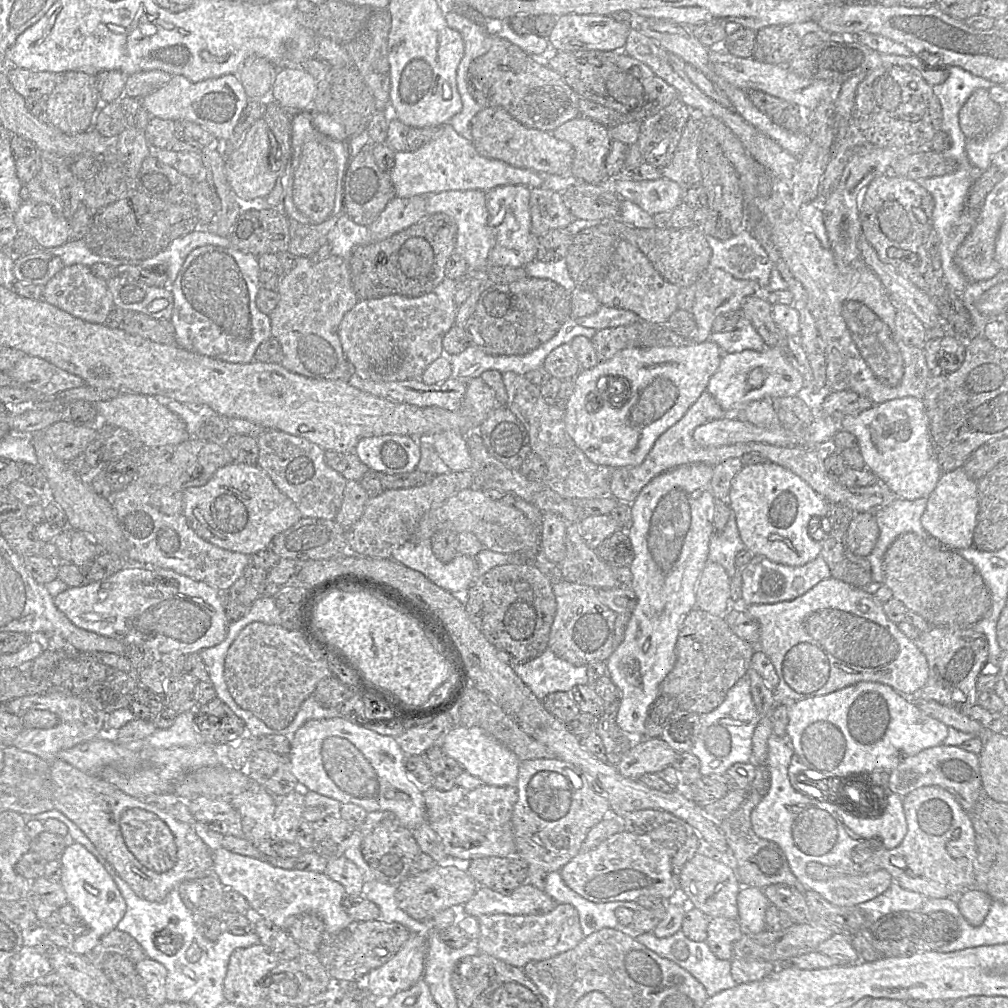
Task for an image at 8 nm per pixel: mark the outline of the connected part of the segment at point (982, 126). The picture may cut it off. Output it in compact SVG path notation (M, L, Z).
M987 89L975 90L959 111L959 126L967 140L977 140L992 132L1001 118L1001 105L995 103Z

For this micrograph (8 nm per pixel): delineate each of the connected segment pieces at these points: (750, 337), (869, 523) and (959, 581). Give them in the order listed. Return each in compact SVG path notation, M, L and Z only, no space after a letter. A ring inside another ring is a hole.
M744 315L733 331L712 332L709 340L716 343L723 353L735 353L743 350L763 351L767 348L762 337Z
M873 512L856 514L846 535L849 550L855 555L867 557L876 545L879 527Z
M919 535L898 536L883 557L883 582L907 610L922 616L933 627L970 627L990 610L990 591L979 571L957 551L930 547Z

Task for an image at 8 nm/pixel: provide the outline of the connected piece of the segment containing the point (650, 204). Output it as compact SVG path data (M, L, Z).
M620 176L611 181L611 187L622 200L637 204L651 216L673 211L682 203L682 187L665 177L635 181L629 176Z

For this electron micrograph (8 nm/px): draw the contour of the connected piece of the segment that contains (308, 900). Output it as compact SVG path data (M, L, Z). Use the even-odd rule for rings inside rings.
M223 847L213 851L213 873L226 889L240 893L250 908L280 929L285 929L286 921L291 916L308 912L322 918L326 936L336 935L357 923L344 908L347 896L344 887L325 873L276 867L265 861L233 853Z

